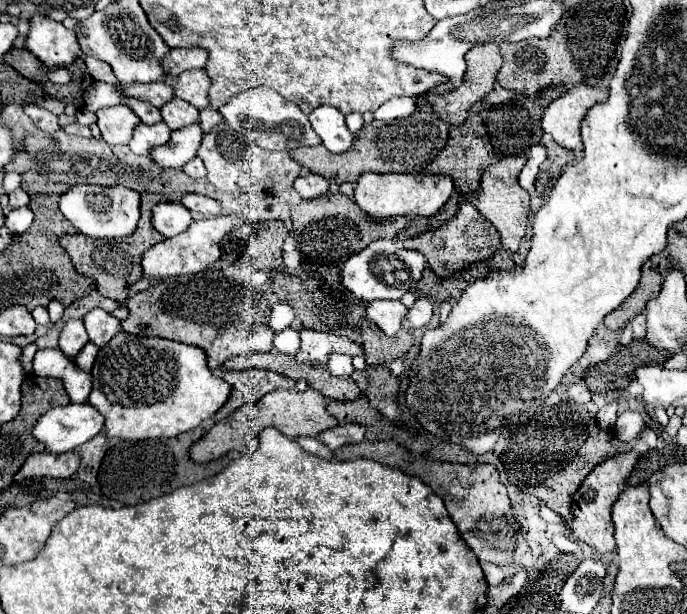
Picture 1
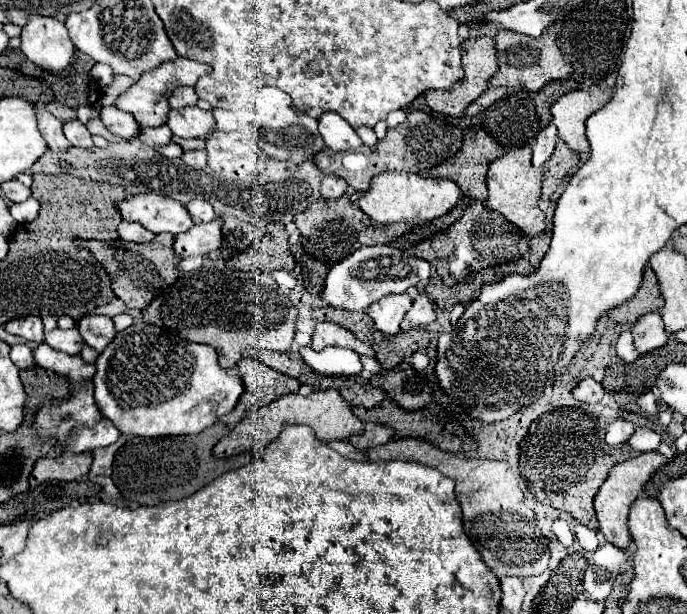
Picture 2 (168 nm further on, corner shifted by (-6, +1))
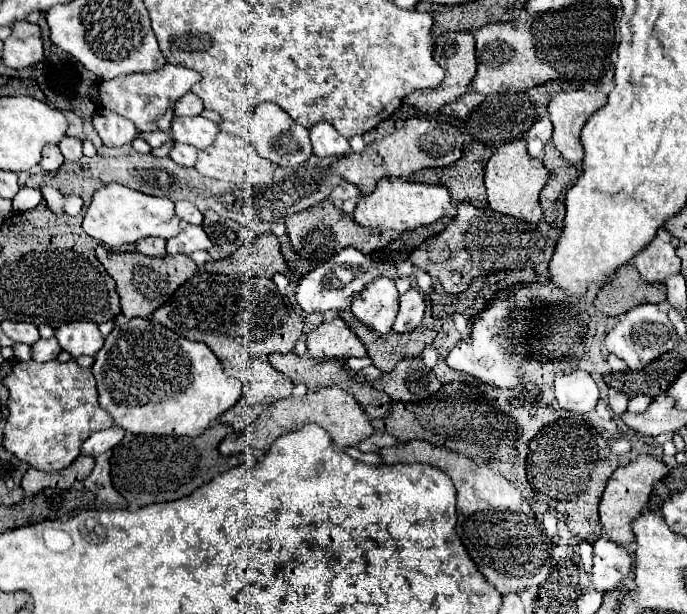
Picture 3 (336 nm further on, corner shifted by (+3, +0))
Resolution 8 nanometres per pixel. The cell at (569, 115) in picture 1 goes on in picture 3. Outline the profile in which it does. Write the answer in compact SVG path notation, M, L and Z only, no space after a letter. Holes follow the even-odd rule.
M559 92L549 102L549 116L555 126L553 130L553 146L561 152L561 156L577 164L583 160L583 146L579 140L581 128L591 118L595 110L605 106L607 98L603 92Z

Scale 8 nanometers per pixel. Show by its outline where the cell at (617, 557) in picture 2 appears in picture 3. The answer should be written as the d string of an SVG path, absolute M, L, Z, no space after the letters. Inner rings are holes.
M601 536L593 550L593 574L591 584L597 590L615 590L617 584L631 574L633 558L631 554L613 542L609 536Z

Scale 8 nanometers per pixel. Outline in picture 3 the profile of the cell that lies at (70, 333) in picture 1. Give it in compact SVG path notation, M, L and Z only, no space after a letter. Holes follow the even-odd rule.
M49 338L49 340L37 340L35 344L33 344L33 360L35 362L49 362L49 360L53 360L57 354L61 352L61 348L59 348L59 344L57 344L57 340L55 338Z

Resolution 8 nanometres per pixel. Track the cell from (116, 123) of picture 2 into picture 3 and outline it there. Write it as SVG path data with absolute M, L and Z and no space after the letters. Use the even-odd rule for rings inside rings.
M99 108L93 114L93 128L99 134L99 138L103 140L105 146L123 146L129 144L139 130L135 128L135 124L123 116L117 116L115 112L109 112L105 108Z

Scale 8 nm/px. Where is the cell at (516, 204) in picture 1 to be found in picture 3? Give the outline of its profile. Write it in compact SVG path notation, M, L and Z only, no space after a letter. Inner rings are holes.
M514 140L497 146L485 166L485 186L487 186L489 206L501 214L509 214L521 220L523 216L527 216L525 212L527 208L529 214L533 208L533 222L541 220L543 212L539 204L539 192L543 190L547 180L549 180L547 168L541 164L539 158L529 156L525 140Z

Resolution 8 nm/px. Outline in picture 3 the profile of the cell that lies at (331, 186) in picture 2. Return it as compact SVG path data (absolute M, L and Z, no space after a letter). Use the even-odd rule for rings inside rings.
M345 182L345 188L343 188L343 186L337 186L337 188L331 192L331 196L333 196L333 198L341 198L341 200L353 200L353 202L357 202L357 200L361 198L361 192L359 192L359 188L357 188L355 184Z

